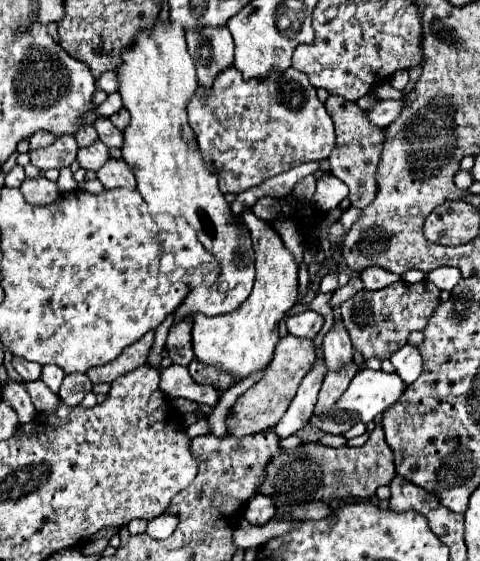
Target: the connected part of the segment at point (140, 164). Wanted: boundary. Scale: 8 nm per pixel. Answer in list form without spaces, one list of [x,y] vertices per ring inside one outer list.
[[[156,19],[154,25],[140,31],[134,43],[122,53],[122,63],[116,71],[120,83],[118,93],[130,113],[130,125],[124,129],[122,159],[134,171],[140,195],[164,229],[172,229],[174,217],[186,217],[196,229],[200,243],[222,265],[218,283],[208,289],[192,291],[176,311],[176,321],[192,313],[228,313],[248,299],[254,283],[254,249],[250,235],[224,201],[216,171],[212,163],[204,161],[188,125],[186,103],[194,95],[198,79],[194,61],[186,49],[184,33],[180,23]]]

